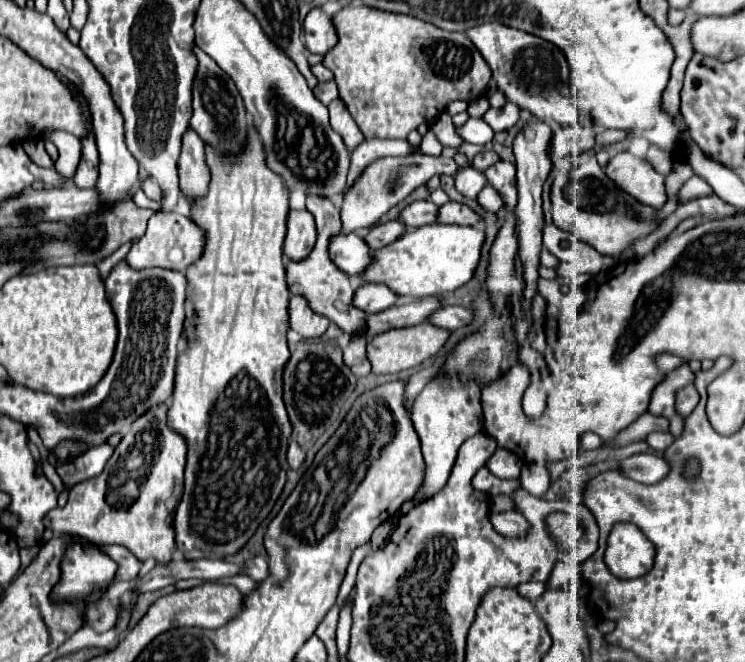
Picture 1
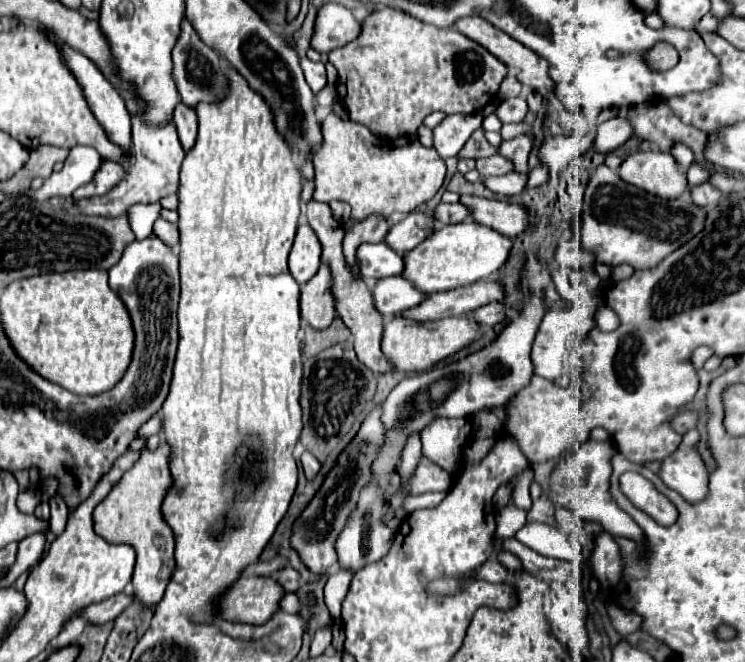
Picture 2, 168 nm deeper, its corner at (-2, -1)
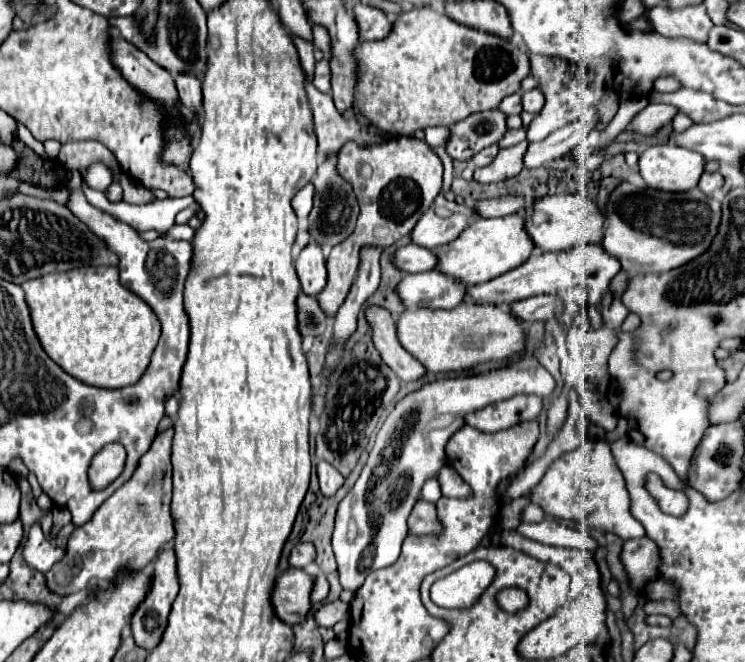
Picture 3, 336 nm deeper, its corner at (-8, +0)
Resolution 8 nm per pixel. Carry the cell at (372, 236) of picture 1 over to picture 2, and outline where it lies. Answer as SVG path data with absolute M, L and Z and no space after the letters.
M412 212L390 228L390 232L386 234L386 244L398 254L408 254L418 246L418 242L422 242L422 238L428 236L428 232L424 230L426 224L434 224L434 218L430 214Z

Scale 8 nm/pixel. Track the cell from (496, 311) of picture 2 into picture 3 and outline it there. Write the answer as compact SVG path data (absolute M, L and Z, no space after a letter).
M536 295L510 305L510 313L516 315L522 323L548 321L560 311L560 299L556 295Z

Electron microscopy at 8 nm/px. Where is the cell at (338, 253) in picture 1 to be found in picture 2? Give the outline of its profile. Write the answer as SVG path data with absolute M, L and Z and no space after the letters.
M384 242L362 246L358 250L358 264L362 266L362 276L388 278L404 272L404 256Z

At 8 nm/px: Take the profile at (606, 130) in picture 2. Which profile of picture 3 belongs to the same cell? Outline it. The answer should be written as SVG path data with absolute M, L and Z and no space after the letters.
M650 103L646 109L642 109L630 121L630 129L640 133L640 135L654 135L654 133L658 133L658 129L662 129L666 123L670 123L676 113L678 111L672 105L654 105L654 103Z

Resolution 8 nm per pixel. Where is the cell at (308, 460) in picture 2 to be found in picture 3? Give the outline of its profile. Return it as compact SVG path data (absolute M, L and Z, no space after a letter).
M318 461L316 469L318 469L318 479L320 479L320 491L326 497L334 495L338 491L338 487L344 483L344 477L332 465L328 465L326 461Z

